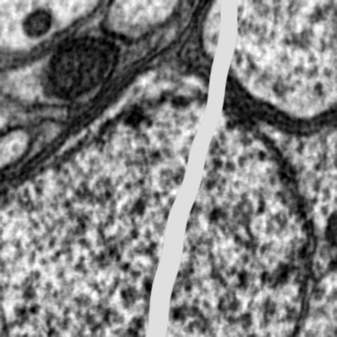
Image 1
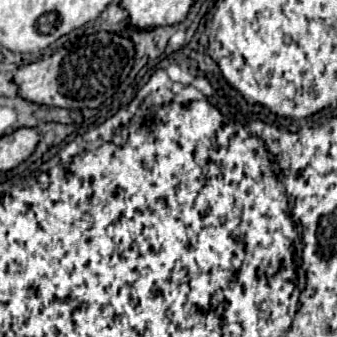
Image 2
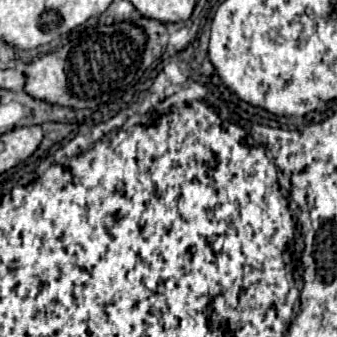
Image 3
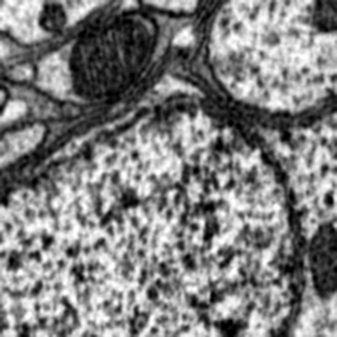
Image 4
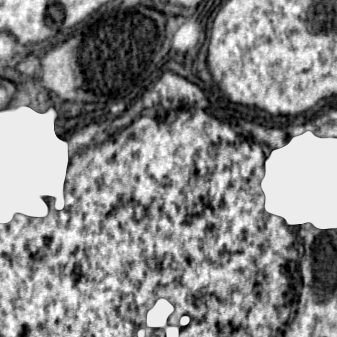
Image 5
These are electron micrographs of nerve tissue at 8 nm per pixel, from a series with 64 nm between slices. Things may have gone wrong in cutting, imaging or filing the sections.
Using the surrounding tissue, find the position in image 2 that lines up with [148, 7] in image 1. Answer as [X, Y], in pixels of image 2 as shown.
[156, 9]

